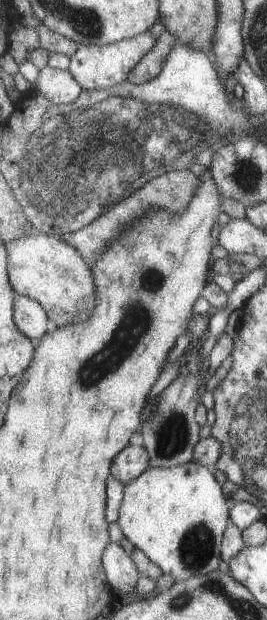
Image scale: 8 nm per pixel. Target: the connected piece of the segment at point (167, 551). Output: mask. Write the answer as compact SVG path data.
M191 461L183 465L179 465L173 468L150 468L141 475L134 482L130 482L126 485L126 495L124 497L122 511L120 512L120 517L118 520L125 538L129 540L133 546L141 550L153 563L155 563L164 574L173 575L176 581L184 581L185 579L190 579L191 577L196 577L197 575L206 575L211 571L219 570L219 565L221 565L222 560L222 546L223 539L225 536L225 531L231 522L231 509L232 503L227 500L225 493L223 493L223 487L219 485L219 481L215 479L214 470L201 465L201 463L195 463Z

